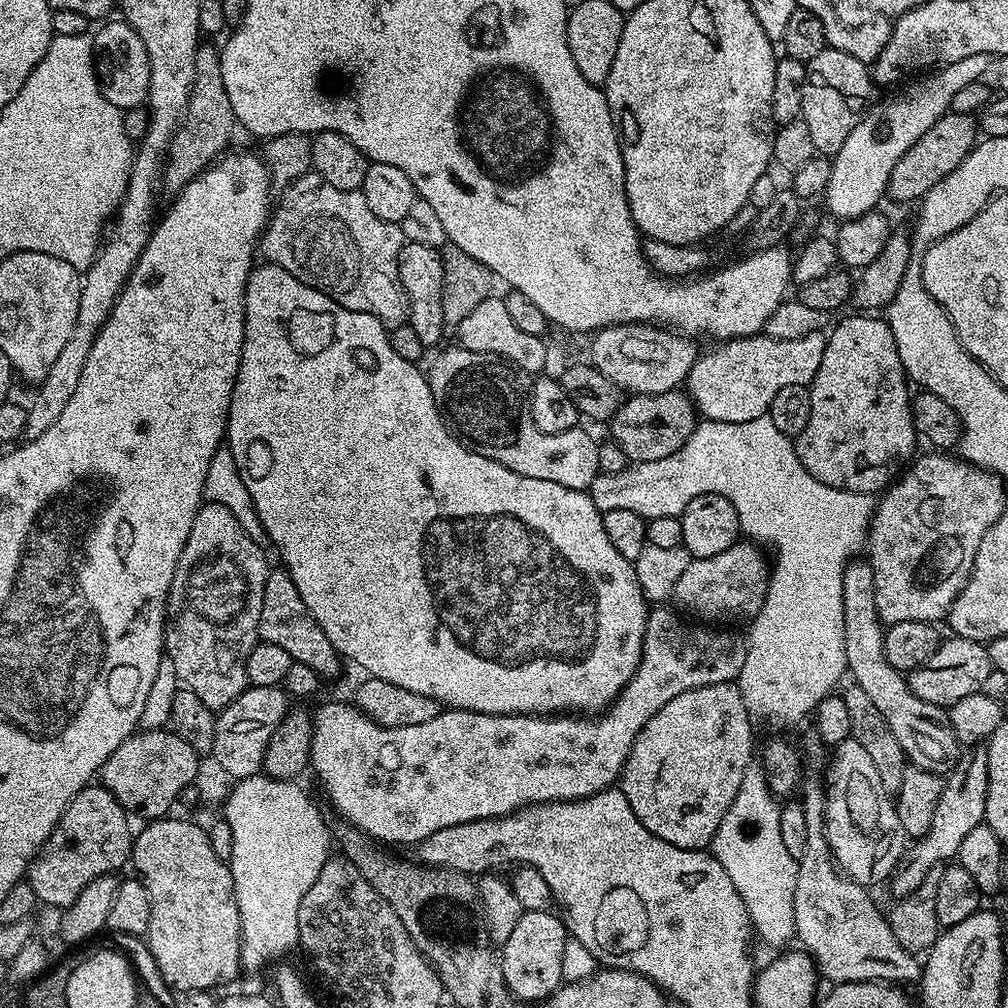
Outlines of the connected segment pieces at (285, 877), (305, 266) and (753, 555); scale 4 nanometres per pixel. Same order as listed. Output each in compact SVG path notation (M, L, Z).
M257 774L254 776L246 776L235 781L236 784L232 788L232 793L228 796L228 801L224 804L223 819L228 821L230 831L234 833L234 854L230 861L232 869L232 877L234 878L234 890L236 891L236 905L238 906L238 914L240 915L240 962L241 965L256 968L259 964L264 964L267 960L276 960L279 956L287 954L291 948L297 947L300 935L298 934L298 906L302 902L302 898L306 894L306 890L310 890L310 886L314 886L314 882L318 878L318 874L322 870L322 866L330 858L328 852L328 840L330 844L330 824L324 821L322 813L316 809L316 804L299 788L299 783L291 780L271 780L269 776Z
M314 170L300 176L284 192L280 205L275 205L262 237L262 256L270 264L282 266L306 286L317 288L322 294L334 298L346 310L369 312L383 320L389 329L408 322L408 299L400 284L398 254L404 249L405 239L399 224L387 224L366 203L363 191L351 192L330 186Z
M737 542L714 558L693 559L686 566L672 596L681 604L685 613L697 612L712 620L724 620L727 616L748 616L754 618L760 612L764 595L768 589L770 562L764 558L761 549L752 542Z

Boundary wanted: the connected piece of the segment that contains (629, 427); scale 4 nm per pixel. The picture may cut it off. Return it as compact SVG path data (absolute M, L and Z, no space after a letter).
M673 390L653 396L629 395L610 421L610 440L618 445L629 461L654 462L674 454L690 438L698 423L698 411L687 391Z

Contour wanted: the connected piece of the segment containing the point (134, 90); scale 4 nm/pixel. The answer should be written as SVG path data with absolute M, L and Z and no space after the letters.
M120 18L109 19L97 28L100 29L92 36L92 59L96 65L96 81L106 102L121 110L141 107L147 101L150 86L150 62L142 38Z

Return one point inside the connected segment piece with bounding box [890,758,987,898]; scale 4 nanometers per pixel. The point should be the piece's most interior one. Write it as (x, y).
(962, 803)

